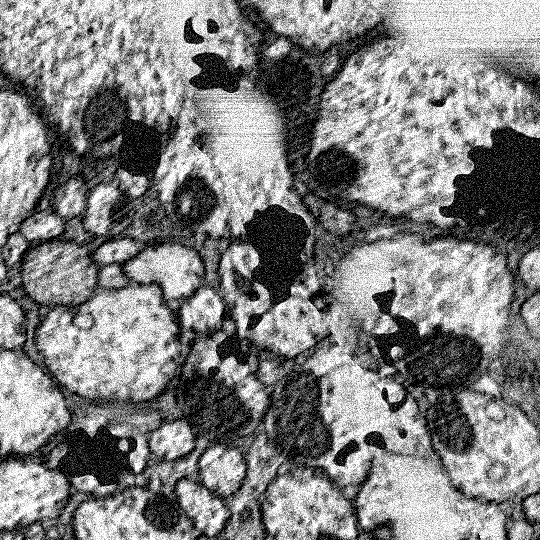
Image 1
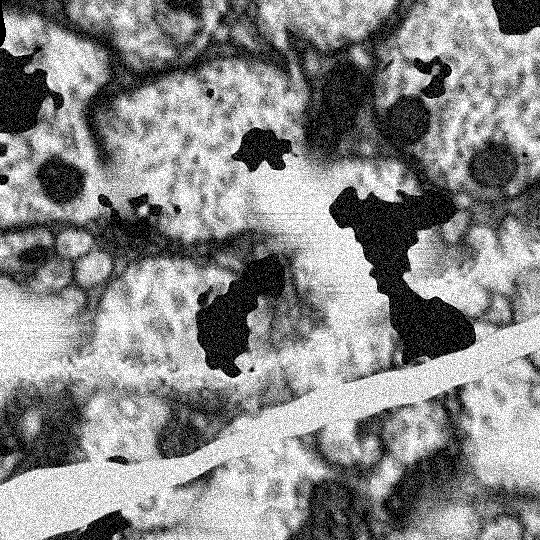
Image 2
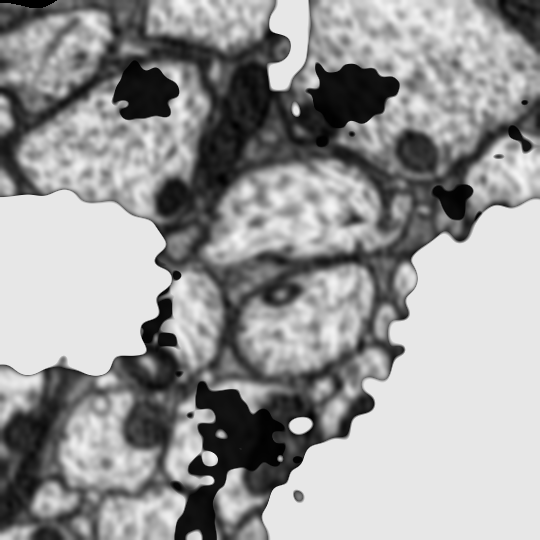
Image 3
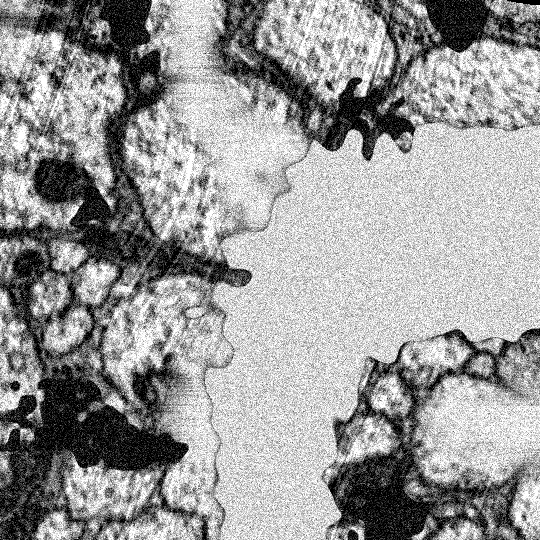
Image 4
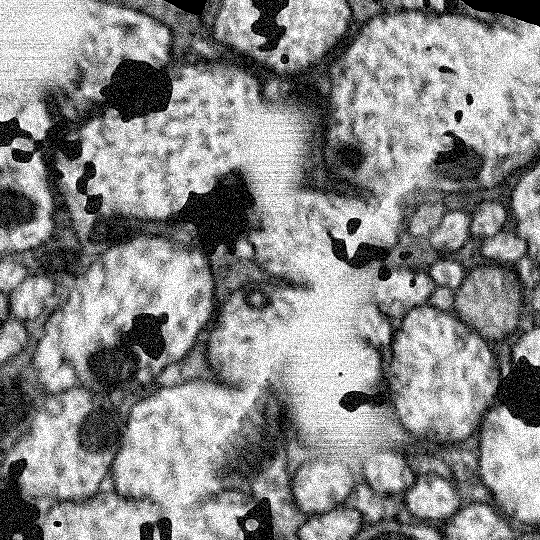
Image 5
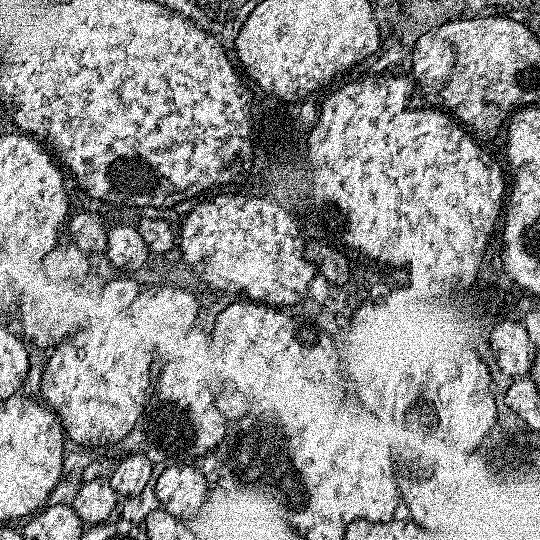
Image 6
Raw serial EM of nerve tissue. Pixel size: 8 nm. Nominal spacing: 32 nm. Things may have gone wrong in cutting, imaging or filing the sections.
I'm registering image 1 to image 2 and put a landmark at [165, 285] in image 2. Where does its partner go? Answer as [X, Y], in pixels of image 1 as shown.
[457, 268]

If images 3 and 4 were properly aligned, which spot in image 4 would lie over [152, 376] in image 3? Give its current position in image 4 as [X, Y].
[162, 399]

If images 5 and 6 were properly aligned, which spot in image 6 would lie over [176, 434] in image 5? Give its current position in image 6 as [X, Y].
[340, 457]

